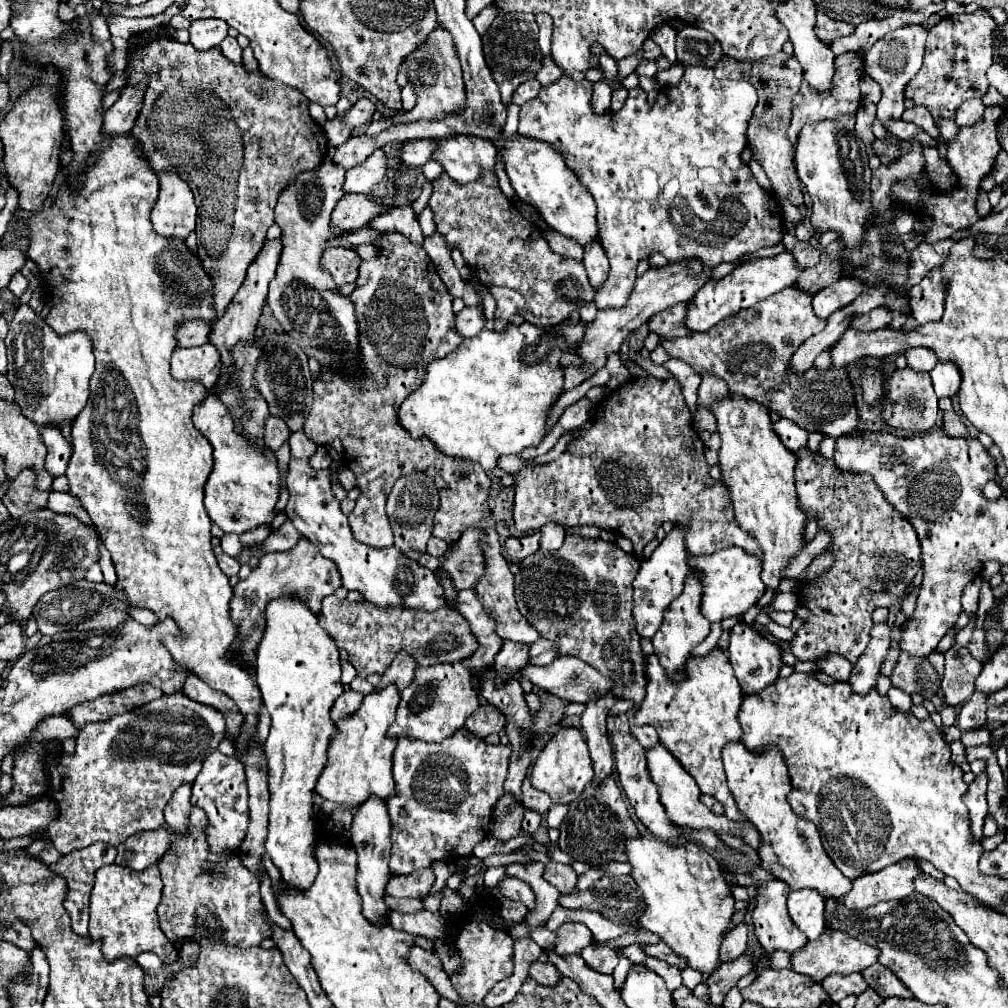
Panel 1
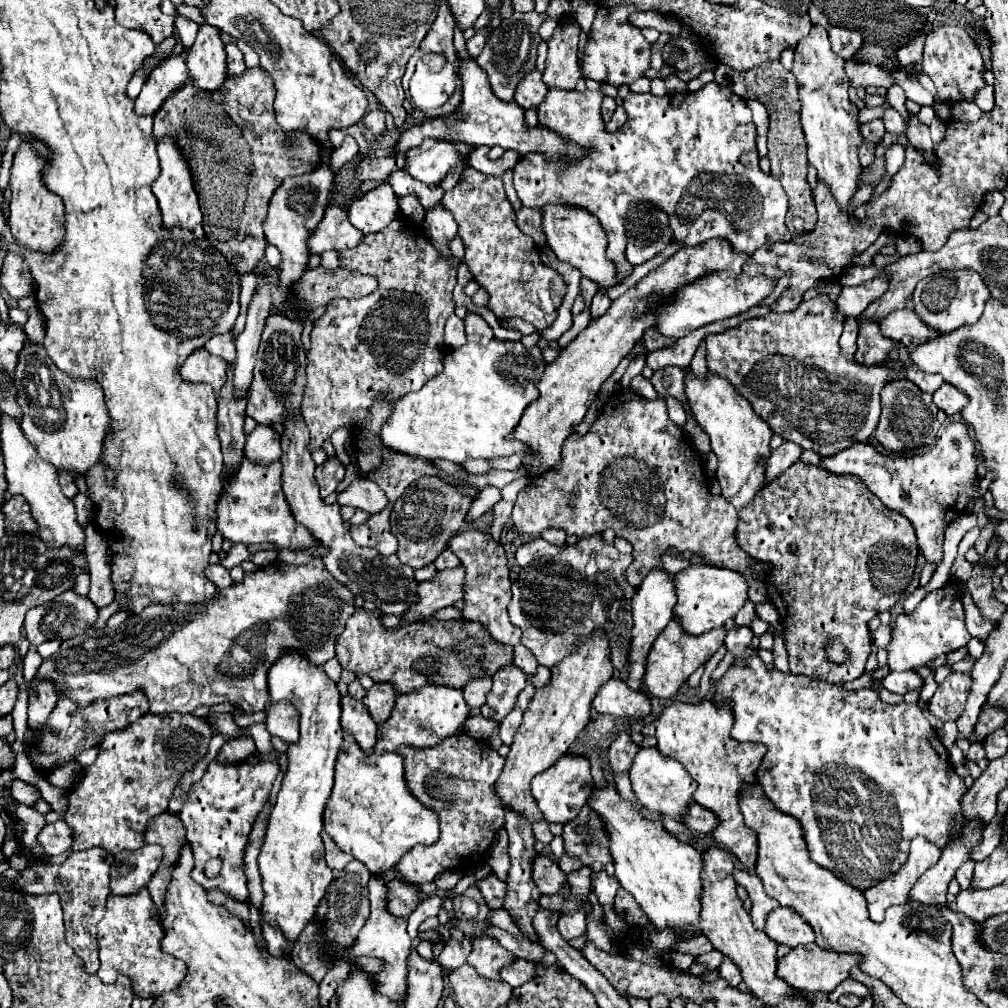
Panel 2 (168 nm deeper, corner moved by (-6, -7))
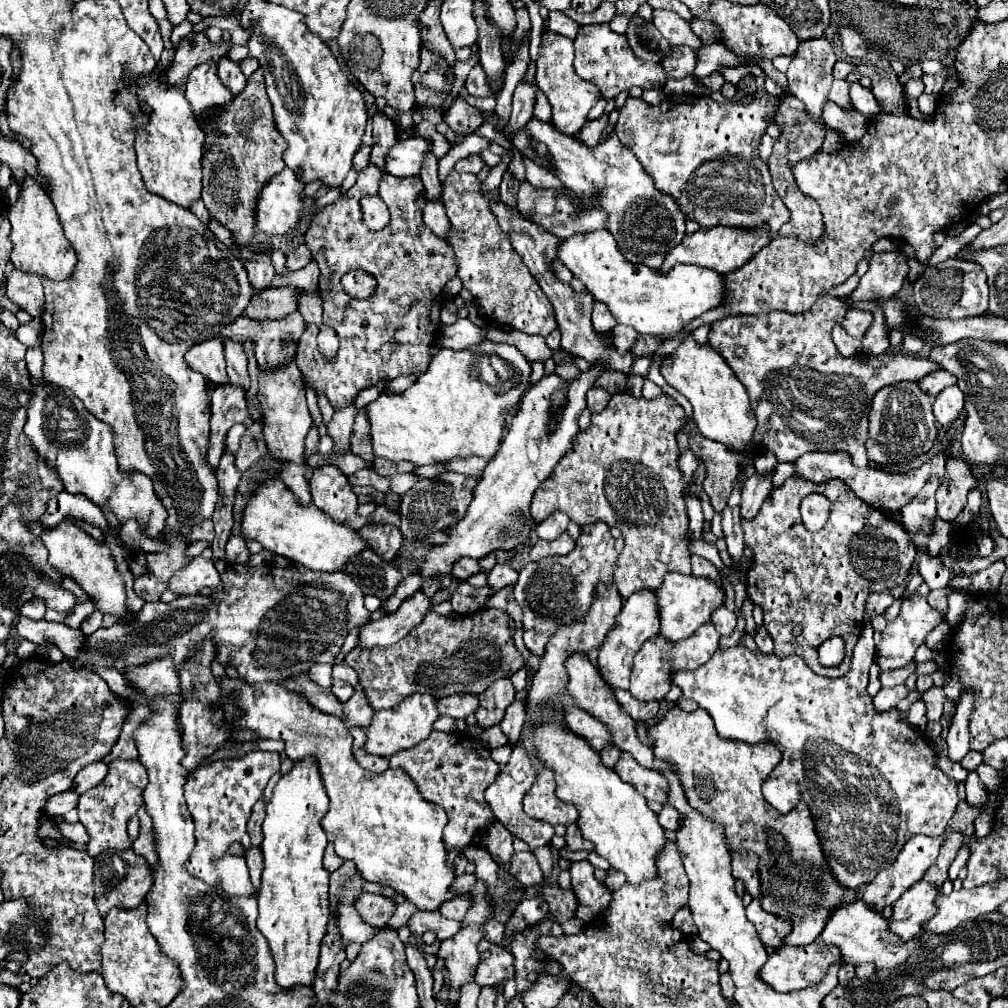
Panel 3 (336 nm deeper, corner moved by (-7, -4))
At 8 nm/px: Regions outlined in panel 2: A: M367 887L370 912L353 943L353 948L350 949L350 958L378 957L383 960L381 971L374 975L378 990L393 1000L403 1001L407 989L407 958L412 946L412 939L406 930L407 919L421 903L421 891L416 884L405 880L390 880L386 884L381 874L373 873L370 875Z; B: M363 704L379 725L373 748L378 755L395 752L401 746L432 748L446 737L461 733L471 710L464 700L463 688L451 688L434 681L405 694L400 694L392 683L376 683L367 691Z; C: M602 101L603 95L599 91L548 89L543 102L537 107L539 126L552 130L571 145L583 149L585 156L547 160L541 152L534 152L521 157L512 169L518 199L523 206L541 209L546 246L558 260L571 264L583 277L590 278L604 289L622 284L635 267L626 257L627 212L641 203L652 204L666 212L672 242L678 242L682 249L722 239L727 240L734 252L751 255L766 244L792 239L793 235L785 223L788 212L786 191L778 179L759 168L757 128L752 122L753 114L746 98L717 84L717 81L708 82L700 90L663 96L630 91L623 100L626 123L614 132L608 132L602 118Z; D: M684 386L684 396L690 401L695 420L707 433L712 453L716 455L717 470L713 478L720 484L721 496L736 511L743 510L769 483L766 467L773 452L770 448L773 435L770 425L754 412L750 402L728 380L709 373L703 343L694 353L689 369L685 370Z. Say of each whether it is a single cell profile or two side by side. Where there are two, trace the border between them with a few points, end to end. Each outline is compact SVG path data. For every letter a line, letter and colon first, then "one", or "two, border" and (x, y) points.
A: two, border (387, 884), (386, 908), (393, 915), (407, 918)
B: two, border (399, 693), (389, 715), (379, 725)
C: two, border (539, 207), (556, 202), (588, 210), (605, 233), (604, 253), (614, 264), (617, 283)
D: two, border (689, 368), (703, 380), (706, 379), (709, 373)

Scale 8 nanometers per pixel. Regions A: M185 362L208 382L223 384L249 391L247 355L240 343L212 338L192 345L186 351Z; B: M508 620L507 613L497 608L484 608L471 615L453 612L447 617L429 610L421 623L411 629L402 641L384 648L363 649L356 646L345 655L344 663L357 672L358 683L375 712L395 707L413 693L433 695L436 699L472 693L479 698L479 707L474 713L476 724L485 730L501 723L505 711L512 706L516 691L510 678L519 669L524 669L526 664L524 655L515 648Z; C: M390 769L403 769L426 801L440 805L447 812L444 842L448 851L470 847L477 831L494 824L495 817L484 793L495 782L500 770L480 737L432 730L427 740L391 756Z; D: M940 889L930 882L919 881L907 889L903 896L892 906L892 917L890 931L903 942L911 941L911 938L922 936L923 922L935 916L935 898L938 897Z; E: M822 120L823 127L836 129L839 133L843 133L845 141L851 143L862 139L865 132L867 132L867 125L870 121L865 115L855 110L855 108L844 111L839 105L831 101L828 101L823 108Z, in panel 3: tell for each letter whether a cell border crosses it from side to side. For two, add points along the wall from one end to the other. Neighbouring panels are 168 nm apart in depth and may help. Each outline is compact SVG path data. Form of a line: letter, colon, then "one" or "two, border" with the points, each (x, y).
A: two, border (222, 340), (225, 362), (228, 383)
B: two, border (509, 678), (500, 677), (478, 696)
C: one
D: one
E: one

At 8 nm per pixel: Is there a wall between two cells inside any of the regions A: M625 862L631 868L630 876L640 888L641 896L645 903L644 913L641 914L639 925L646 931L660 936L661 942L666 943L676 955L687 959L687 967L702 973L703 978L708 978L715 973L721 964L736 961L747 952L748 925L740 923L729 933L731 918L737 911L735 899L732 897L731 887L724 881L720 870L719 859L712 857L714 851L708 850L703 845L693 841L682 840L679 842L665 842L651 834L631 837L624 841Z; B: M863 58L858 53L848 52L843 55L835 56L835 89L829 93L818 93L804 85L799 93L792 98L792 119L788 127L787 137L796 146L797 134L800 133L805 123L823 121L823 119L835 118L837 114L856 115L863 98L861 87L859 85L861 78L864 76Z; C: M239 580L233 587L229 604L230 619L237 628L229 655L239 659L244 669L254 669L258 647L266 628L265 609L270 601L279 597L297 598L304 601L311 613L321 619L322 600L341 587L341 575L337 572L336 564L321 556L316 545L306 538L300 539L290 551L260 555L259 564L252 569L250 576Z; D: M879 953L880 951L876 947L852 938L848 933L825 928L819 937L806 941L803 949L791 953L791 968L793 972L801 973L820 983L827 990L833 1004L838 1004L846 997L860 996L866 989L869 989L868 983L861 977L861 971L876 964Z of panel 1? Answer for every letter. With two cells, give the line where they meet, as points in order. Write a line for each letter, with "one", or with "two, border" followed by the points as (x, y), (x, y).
A: two, border (726, 932), (718, 949), (720, 964)
B: one
C: one
D: two, border (860, 972), (855, 971), (850, 974), (832, 973), (820, 983)

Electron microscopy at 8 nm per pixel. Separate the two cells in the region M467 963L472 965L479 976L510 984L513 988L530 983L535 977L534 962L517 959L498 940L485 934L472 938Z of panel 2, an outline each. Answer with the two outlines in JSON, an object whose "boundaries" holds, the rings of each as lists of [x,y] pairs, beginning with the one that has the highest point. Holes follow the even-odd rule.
{"boundaries":[[[[485,934],[472,938],[471,952],[470,955],[468,955],[467,963],[472,965],[479,976],[501,982],[499,973],[501,973],[502,969],[507,967],[507,965],[513,964],[515,960],[517,960],[516,956],[511,955],[510,951],[503,948],[498,940],[491,939],[491,937]]],[[[517,959],[513,964],[507,965],[502,969],[499,976],[501,976],[501,982],[510,984],[511,987],[521,987],[523,984],[530,983],[535,977],[534,962],[529,960]]]]}

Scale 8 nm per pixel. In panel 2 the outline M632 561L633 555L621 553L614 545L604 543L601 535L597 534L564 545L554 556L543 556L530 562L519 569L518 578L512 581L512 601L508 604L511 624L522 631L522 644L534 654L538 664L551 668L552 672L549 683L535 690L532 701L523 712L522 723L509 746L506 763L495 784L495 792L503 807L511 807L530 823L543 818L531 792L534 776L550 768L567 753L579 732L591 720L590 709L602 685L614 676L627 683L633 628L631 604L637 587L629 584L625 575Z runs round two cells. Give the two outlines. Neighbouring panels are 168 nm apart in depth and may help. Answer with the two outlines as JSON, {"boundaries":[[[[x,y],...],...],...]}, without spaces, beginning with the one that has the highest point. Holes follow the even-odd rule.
{"boundaries":[[[[601,535],[581,538],[574,544],[564,545],[558,554],[543,556],[518,571],[518,578],[512,581],[512,601],[508,604],[511,624],[522,631],[522,644],[526,646],[538,664],[554,668],[570,653],[578,651],[578,643],[601,631],[608,638],[610,661],[615,673],[627,683],[630,674],[631,633],[633,628],[632,598],[637,587],[626,580],[626,569],[632,564],[633,555],[623,554],[614,545],[606,544]]],[[[596,631],[591,638],[578,643],[577,652],[570,653],[570,656],[551,668],[552,678],[544,688],[535,690],[532,701],[523,712],[522,723],[509,746],[506,763],[495,784],[495,792],[502,800],[503,807],[511,807],[530,823],[543,818],[532,796],[532,780],[567,753],[579,732],[591,720],[590,709],[598,691],[606,681],[616,676],[610,658],[607,636]]]]}

